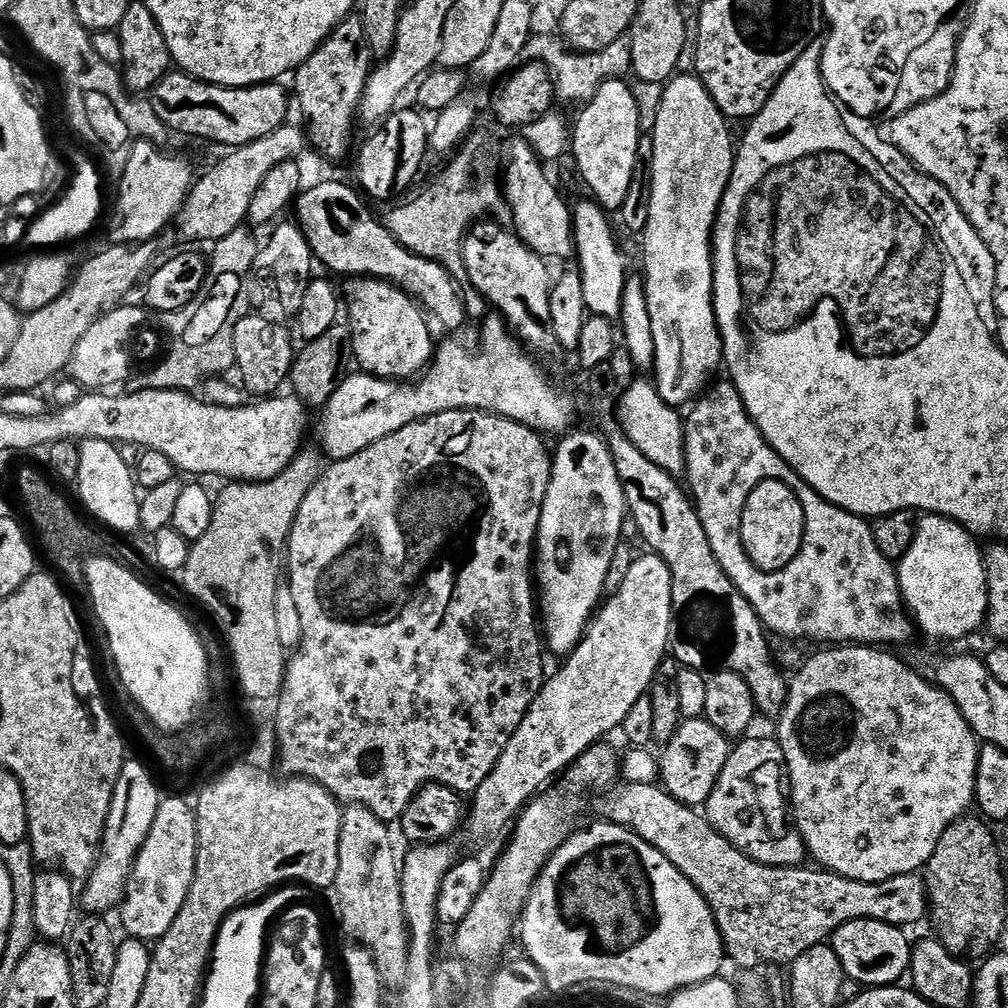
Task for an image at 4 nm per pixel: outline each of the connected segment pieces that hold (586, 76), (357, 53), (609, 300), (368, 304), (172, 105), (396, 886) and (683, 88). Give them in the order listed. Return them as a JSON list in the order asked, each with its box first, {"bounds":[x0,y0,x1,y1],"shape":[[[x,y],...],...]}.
[{"bounds":[523,34,631,104],"shape":[[[532,34],[525,46],[523,59],[528,62],[543,62],[553,74],[557,99],[578,102],[577,104],[585,104],[593,100],[605,81],[623,77],[631,71],[630,50],[626,47],[623,37],[616,39],[602,51],[577,52],[568,49],[564,38],[559,35]]]},{"bounds":[294,14,374,160],"shape":[[[353,14],[343,20],[320,43],[318,50],[314,50],[314,54],[295,69],[294,100],[300,103],[311,147],[313,144],[322,155],[340,160],[347,154],[352,144],[352,127],[358,124],[360,103],[373,67],[374,55],[367,42],[366,28],[361,17]]]},{"bounds":[574,198,630,321],"shape":[[[585,198],[574,208],[574,223],[576,225],[576,254],[580,260],[578,271],[586,290],[586,304],[593,316],[604,316],[615,321],[621,315],[624,302],[624,291],[630,275],[630,269],[624,265],[624,256],[620,253],[620,244],[612,233],[609,213],[601,208],[595,200]]]},{"bounds":[346,278,434,381],"shape":[[[360,278],[352,288],[352,301],[346,304],[346,320],[350,325],[350,352],[356,355],[363,371],[383,380],[411,381],[419,377],[431,364],[434,340],[428,329],[425,313],[419,304],[404,291],[387,280]]]},{"bounds":[150,70,290,150],"shape":[[[172,70],[152,89],[150,103],[165,129],[172,131],[173,128],[184,136],[197,136],[200,140],[213,140],[231,150],[241,148],[286,124],[290,92],[282,85],[280,82],[269,82],[249,88],[227,88],[189,76],[187,72]]]},{"bounds":[334,804,408,985],"shape":[[[354,804],[343,809],[338,846],[338,872],[334,885],[340,920],[357,945],[367,948],[385,985],[399,985],[408,974],[408,922],[400,889],[401,861],[392,845],[389,825],[368,808]]]},{"bounds":[642,74,737,410],"shape":[[[676,74],[662,91],[656,121],[650,127],[654,144],[653,194],[649,224],[642,233],[642,275],[654,326],[654,383],[665,402],[680,410],[713,383],[712,375],[724,364],[724,340],[716,321],[714,299],[714,229],[720,203],[732,180],[737,145],[728,129],[728,117],[699,76]]]}]

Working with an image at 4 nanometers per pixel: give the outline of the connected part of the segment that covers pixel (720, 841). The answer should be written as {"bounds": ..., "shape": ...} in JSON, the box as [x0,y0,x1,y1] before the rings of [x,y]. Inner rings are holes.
{"bounds":[600,782,930,968],"shape":[[[637,782],[637,784],[628,784],[625,788],[620,788],[617,792],[609,791],[604,801],[601,802],[600,808],[605,812],[607,819],[614,824],[622,824],[637,832],[639,836],[646,842],[650,842],[656,848],[659,848],[663,852],[666,859],[670,862],[674,862],[674,866],[678,869],[687,880],[691,880],[694,887],[696,887],[700,893],[707,900],[708,905],[712,907],[712,914],[716,917],[716,924],[720,928],[720,935],[724,937],[724,943],[726,945],[726,952],[729,957],[732,956],[739,963],[739,967],[743,968],[760,968],[761,966],[767,966],[766,964],[784,964],[784,966],[791,965],[793,960],[799,958],[802,954],[806,954],[806,950],[810,950],[814,946],[825,943],[831,936],[839,930],[846,922],[854,922],[855,920],[881,920],[887,924],[899,924],[901,926],[909,926],[908,924],[916,924],[920,919],[927,917],[930,912],[930,888],[926,883],[923,875],[911,872],[910,874],[902,874],[901,876],[895,876],[889,880],[883,880],[882,882],[858,882],[857,880],[851,880],[845,876],[839,876],[837,872],[829,872],[827,870],[821,870],[819,867],[813,866],[797,866],[794,868],[775,868],[769,864],[760,864],[757,860],[752,860],[746,855],[741,848],[735,848],[735,846],[724,837],[719,830],[712,824],[709,824],[707,819],[703,815],[700,816],[695,807],[683,804],[681,800],[676,800],[667,790],[665,790],[659,783],[646,784],[643,782]]]}

